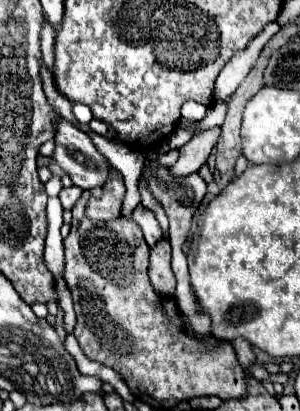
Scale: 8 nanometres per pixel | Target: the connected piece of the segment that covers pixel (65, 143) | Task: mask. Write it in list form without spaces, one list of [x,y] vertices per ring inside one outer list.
[[[64,118],[56,120],[54,160],[64,168],[72,182],[84,190],[102,188],[112,172],[110,162],[96,150],[92,138]]]

